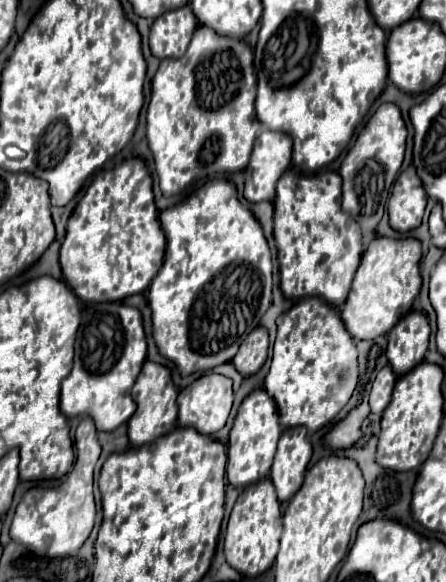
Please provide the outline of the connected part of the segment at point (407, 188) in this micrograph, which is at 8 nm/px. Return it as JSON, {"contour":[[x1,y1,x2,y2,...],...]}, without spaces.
{"contour":[[408,166,398,176,392,188,392,196,388,202,390,226,398,232,410,232,420,226,424,210,426,210,426,192,414,166]]}

